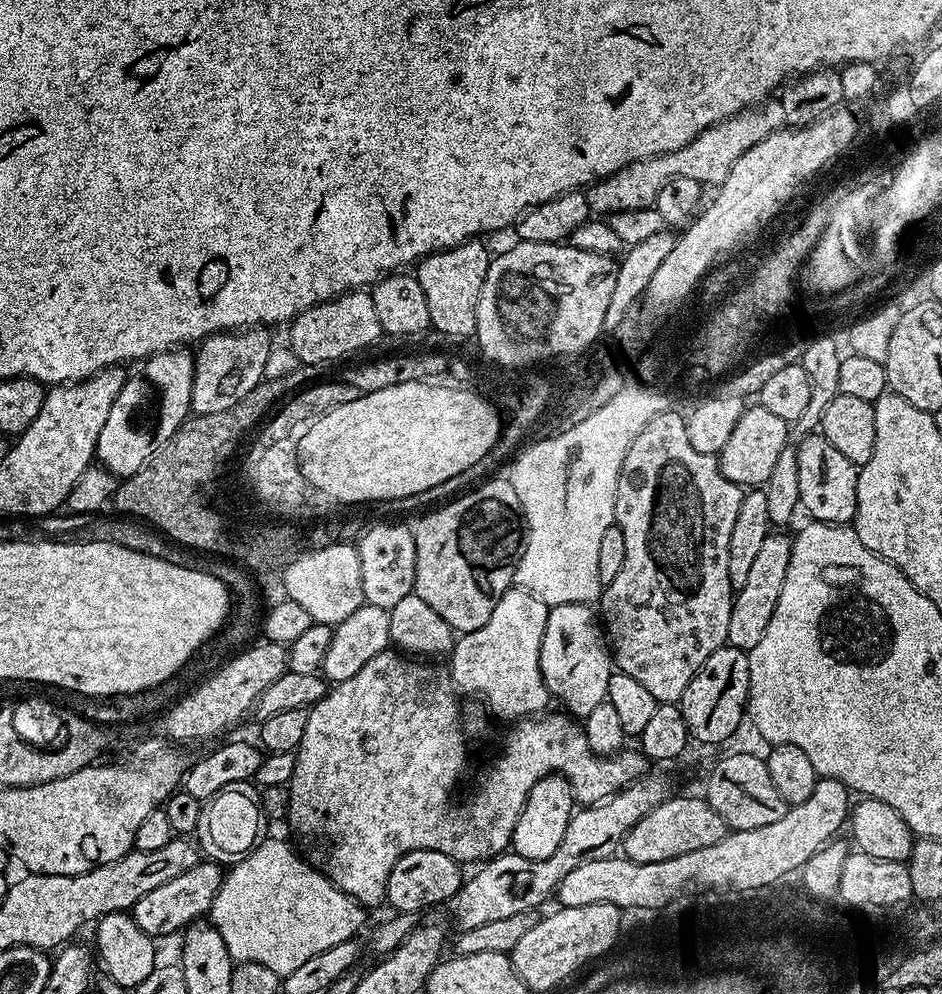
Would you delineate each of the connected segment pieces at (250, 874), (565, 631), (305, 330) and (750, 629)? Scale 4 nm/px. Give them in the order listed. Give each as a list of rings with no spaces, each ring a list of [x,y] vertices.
[[[261,839],[247,856],[231,865],[227,869],[224,882],[218,890],[218,894],[214,898],[210,913],[211,923],[215,924],[217,930],[222,934],[233,961],[249,960],[250,962],[258,962],[262,966],[274,970],[282,978],[286,974],[290,974],[290,970],[298,970],[298,966],[302,966],[302,962],[310,962],[310,958],[314,958],[314,954],[322,954],[322,950],[330,950],[330,946],[338,946],[338,942],[353,939],[357,935],[356,931],[363,926],[364,915],[366,915],[366,909],[363,904],[358,903],[352,896],[347,896],[341,888],[333,886],[318,869],[312,867],[304,859],[303,855],[291,843],[289,844],[284,840]]]
[[[570,603],[549,609],[546,632],[542,640],[542,650],[539,654],[539,666],[549,693],[555,699],[557,697],[565,705],[562,706],[573,717],[586,717],[590,714],[590,711],[594,710],[595,706],[605,703],[609,679],[614,671],[614,661],[607,639],[601,627],[597,624],[595,611],[589,605]]]
[[[364,290],[345,292],[321,304],[308,308],[290,322],[288,344],[301,365],[315,364],[323,366],[331,360],[340,360],[351,352],[360,352],[368,348],[382,336],[378,322],[378,310],[374,310],[371,295]]]
[[[769,531],[766,542],[762,542],[762,547],[754,557],[745,584],[735,589],[726,641],[729,648],[751,652],[754,646],[758,646],[758,642],[762,642],[762,634],[766,634],[766,626],[770,626],[774,606],[778,606],[778,594],[782,594],[782,582],[786,582],[786,570],[790,566],[792,553],[792,536],[784,532],[787,531]]]

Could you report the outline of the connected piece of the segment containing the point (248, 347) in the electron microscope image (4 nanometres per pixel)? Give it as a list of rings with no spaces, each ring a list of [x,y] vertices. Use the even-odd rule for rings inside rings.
[[[254,326],[239,332],[212,333],[199,343],[193,357],[195,374],[191,388],[191,406],[195,415],[228,410],[265,379],[272,350],[267,332],[265,327]]]

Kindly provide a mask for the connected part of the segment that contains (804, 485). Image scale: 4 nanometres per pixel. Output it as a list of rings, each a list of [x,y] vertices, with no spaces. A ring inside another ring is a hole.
[[[819,434],[805,436],[798,444],[798,494],[800,508],[809,512],[812,520],[827,524],[848,524],[856,518],[857,465],[838,454],[830,442]]]

